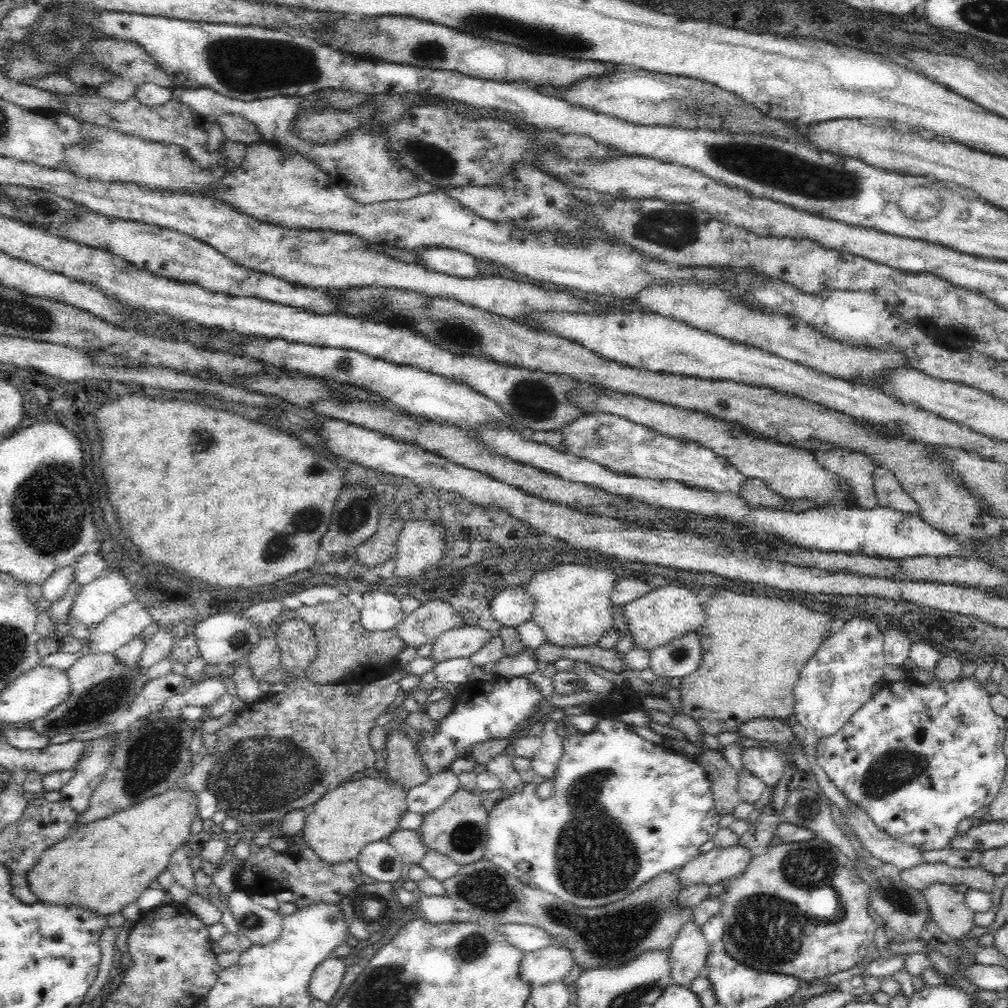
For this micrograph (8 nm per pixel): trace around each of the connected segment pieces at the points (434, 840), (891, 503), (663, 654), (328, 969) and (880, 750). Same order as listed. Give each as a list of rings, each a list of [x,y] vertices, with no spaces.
[[[459,788],[442,804],[422,815],[418,834],[426,850],[446,855],[459,867],[472,864],[483,858],[487,843],[487,824],[489,812],[482,807],[476,794]]]
[[[876,466],[874,486],[879,506],[890,507],[904,513],[918,513],[918,504],[910,498],[910,495],[898,483],[898,479],[890,470]]]
[[[694,631],[651,650],[648,666],[658,678],[682,678],[696,670],[700,658],[700,641],[697,631]]]
[[[332,955],[320,961],[320,964],[315,966],[308,982],[310,996],[322,1002],[330,1002],[342,982],[348,964]]]
[[[958,677],[950,684],[941,683],[934,678],[930,684],[905,681],[883,682],[873,698],[861,706],[850,720],[836,734],[820,738],[817,742],[814,761],[821,766],[830,782],[856,806],[868,813],[878,829],[888,833],[895,839],[922,851],[938,851],[946,848],[950,838],[957,833],[957,826],[961,820],[973,817],[975,812],[992,802],[996,798],[1005,774],[1007,758],[1003,751],[1003,742],[1007,735],[1005,718],[995,713],[990,704],[991,696],[985,686],[979,684],[973,677]]]

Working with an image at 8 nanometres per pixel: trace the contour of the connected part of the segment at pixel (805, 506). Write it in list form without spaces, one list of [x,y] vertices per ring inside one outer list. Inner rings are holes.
[[[745,478],[738,493],[745,498],[745,502],[750,502],[751,506],[770,506],[798,511],[810,510],[815,506],[815,500],[811,498],[794,498],[794,500],[786,498],[768,488],[768,485],[758,478]]]

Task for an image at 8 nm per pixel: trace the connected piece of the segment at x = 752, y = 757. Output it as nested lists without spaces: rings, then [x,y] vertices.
[[[744,748],[740,759],[744,768],[767,787],[773,787],[785,771],[780,750],[776,748]]]

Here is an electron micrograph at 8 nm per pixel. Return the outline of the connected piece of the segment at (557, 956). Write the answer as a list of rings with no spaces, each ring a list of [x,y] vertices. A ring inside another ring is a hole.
[[[546,946],[532,953],[524,953],[518,966],[520,981],[530,988],[560,982],[572,969],[572,954],[562,946]]]

